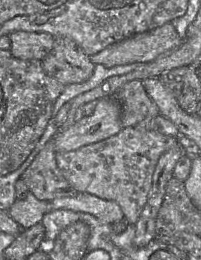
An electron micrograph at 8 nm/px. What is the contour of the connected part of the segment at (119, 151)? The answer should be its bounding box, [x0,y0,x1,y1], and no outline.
[55,127,178,225]

